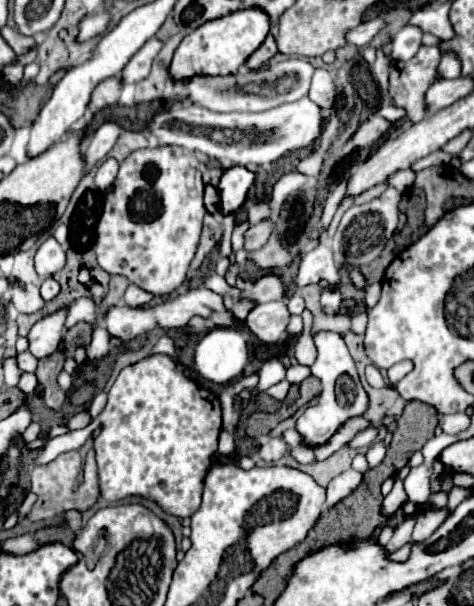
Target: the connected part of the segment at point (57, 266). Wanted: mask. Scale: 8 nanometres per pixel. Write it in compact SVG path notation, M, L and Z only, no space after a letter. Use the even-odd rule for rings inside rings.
M54 237L46 239L36 253L38 275L40 277L52 277L54 273L58 273L64 267L64 263L66 263L66 255L64 255L60 243Z

